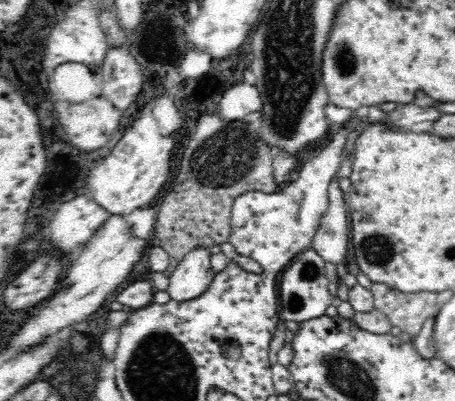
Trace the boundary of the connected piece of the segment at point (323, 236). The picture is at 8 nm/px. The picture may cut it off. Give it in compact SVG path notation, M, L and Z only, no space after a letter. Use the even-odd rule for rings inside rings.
M335 174L328 183L328 213L322 217L311 246L324 261L334 264L345 262L350 235L349 209L339 181L340 178Z

